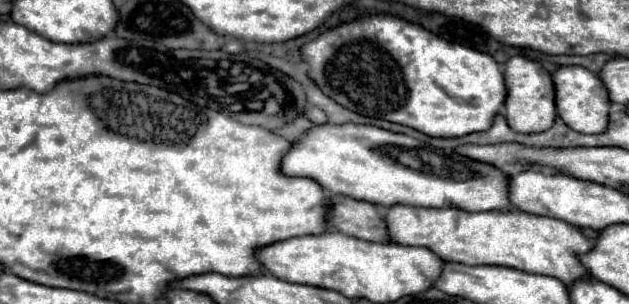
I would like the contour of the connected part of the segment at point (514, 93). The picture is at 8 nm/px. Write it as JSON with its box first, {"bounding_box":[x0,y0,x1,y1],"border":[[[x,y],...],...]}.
{"bounding_box":[505,55,557,133],"border":[[[515,55],[507,61],[505,67],[505,83],[507,83],[507,99],[505,99],[505,119],[509,127],[517,133],[541,133],[553,127],[557,119],[555,105],[555,85],[551,73],[537,61],[531,61],[523,55]]]}

